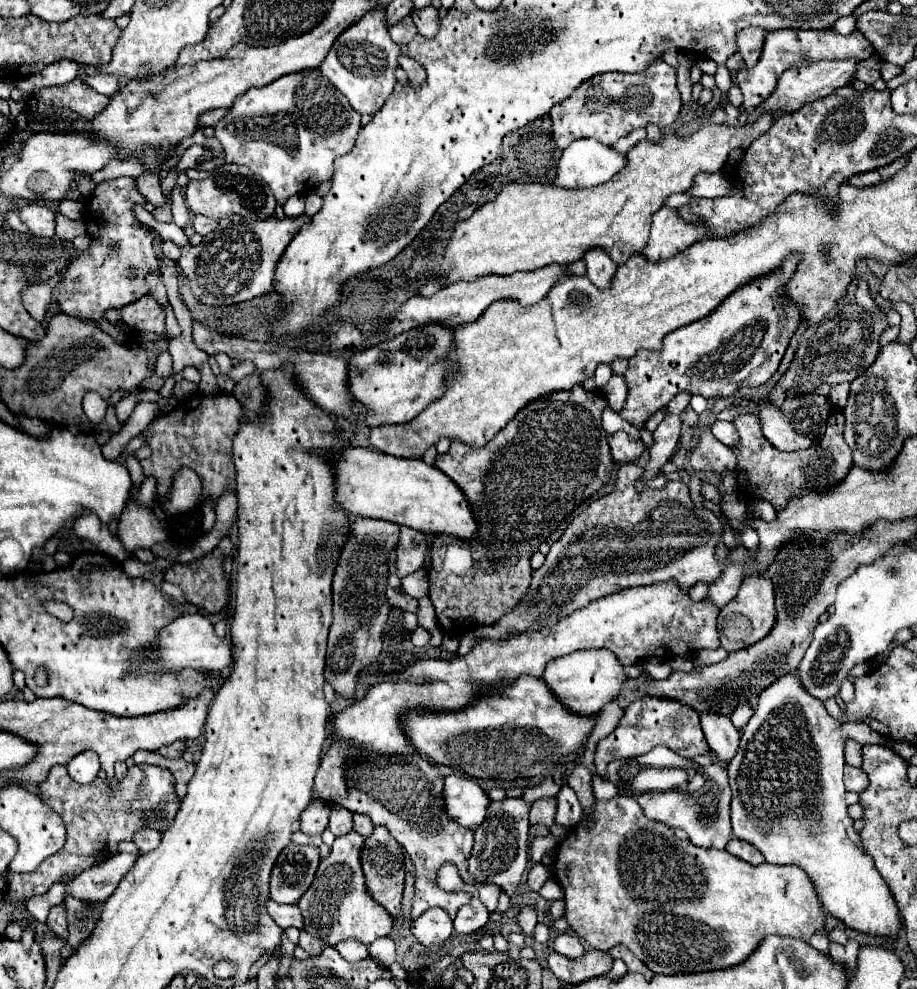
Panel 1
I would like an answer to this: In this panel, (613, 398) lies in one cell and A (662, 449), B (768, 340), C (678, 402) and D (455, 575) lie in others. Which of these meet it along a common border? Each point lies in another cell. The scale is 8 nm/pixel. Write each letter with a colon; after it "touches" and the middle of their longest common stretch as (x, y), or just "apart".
A: apart
B: touches (626, 396)
C: apart
D: touches (604, 397)

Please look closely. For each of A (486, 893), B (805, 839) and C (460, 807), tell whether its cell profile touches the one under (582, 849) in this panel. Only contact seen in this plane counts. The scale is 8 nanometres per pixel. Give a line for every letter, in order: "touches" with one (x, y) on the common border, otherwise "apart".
A: apart
B: touches (807, 878)
C: apart

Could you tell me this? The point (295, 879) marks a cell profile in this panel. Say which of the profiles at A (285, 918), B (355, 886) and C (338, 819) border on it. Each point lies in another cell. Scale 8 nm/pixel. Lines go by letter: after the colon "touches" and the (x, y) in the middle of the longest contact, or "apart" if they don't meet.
A: touches (282, 903)
B: touches (312, 881)
C: apart

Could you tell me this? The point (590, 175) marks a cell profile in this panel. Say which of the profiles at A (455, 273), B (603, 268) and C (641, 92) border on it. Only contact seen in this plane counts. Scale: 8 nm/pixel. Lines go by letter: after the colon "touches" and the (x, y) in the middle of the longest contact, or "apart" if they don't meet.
A: touches (593, 185)
B: apart
C: touches (586, 137)

